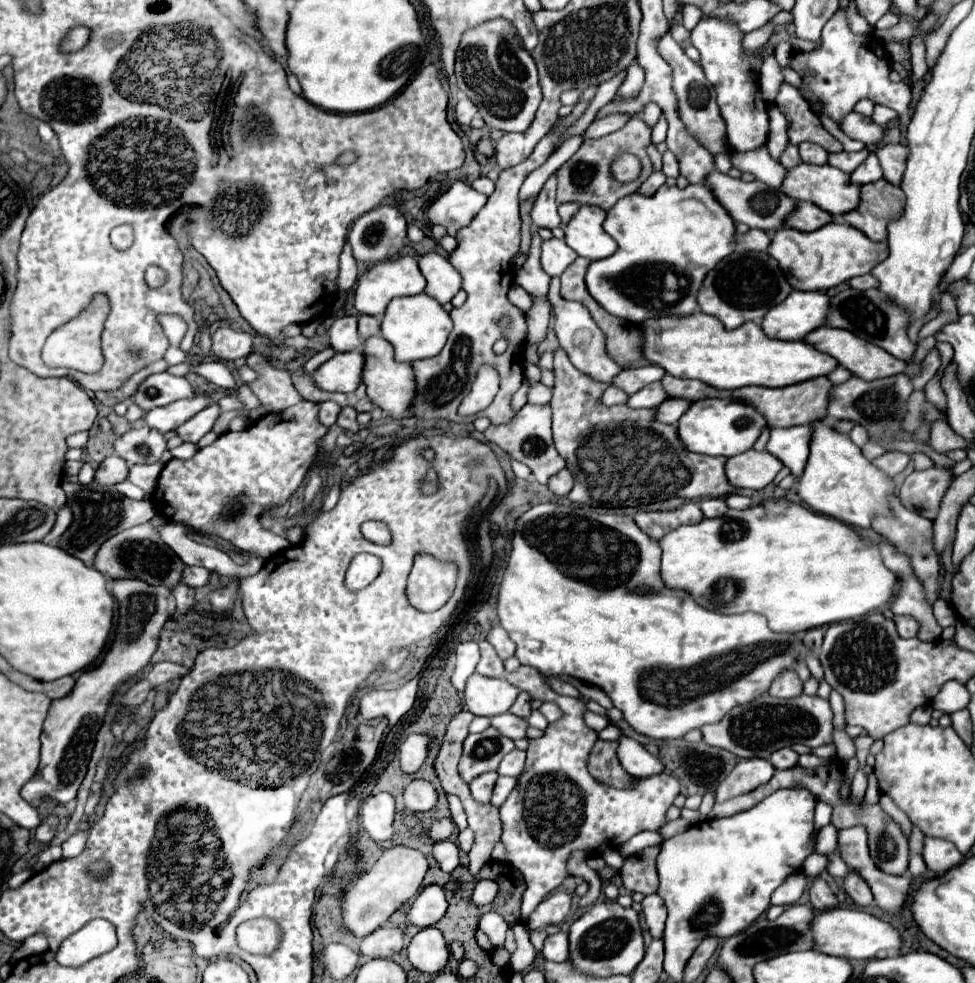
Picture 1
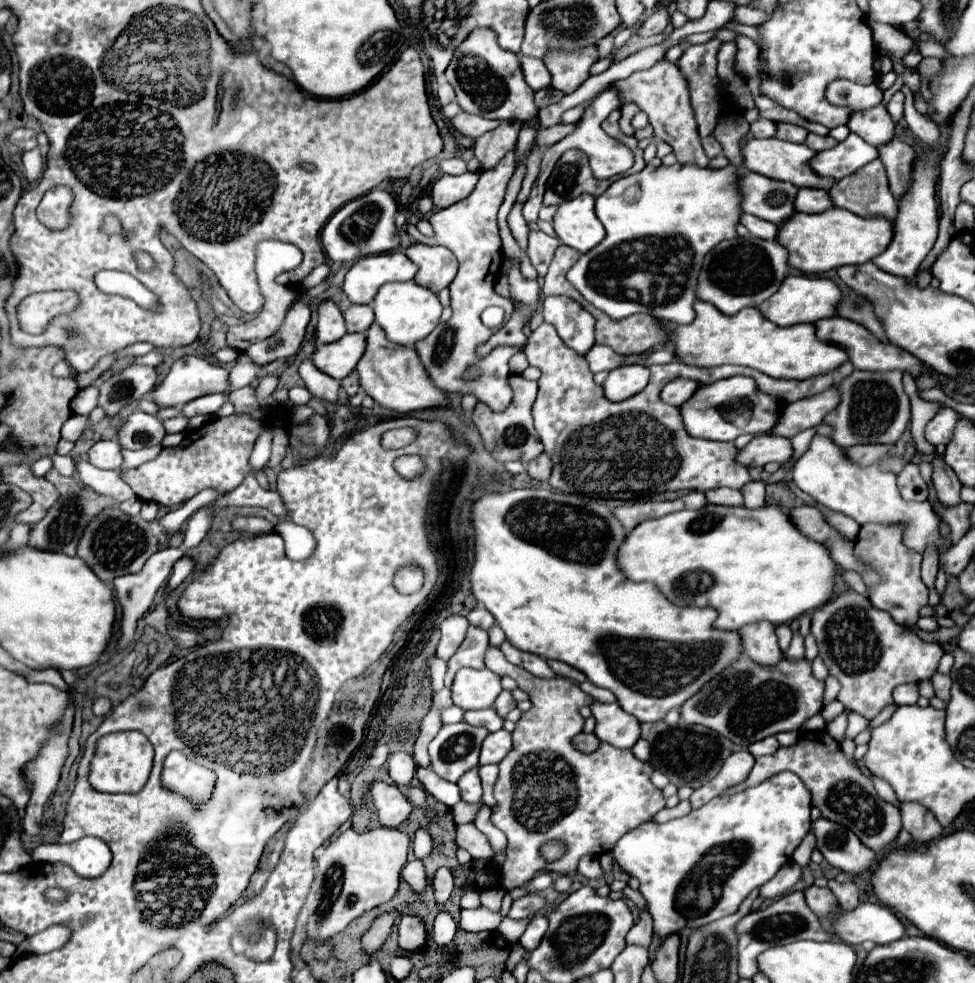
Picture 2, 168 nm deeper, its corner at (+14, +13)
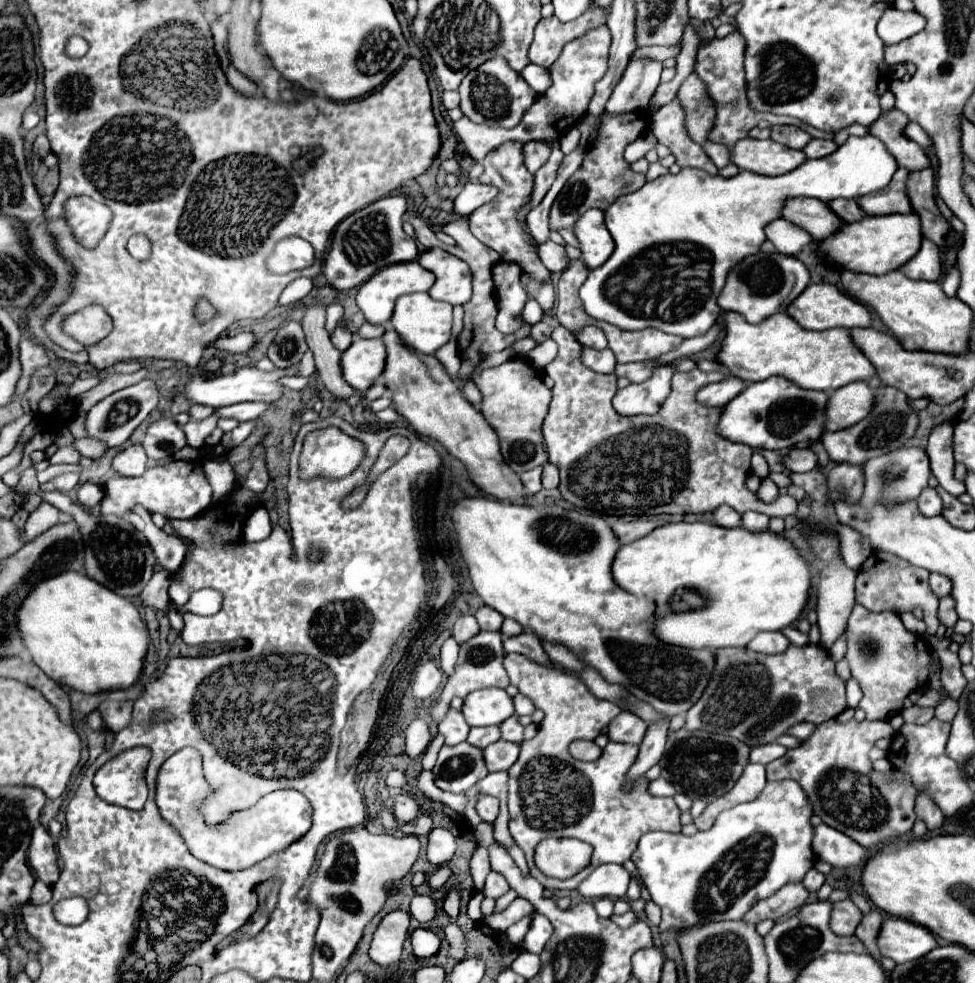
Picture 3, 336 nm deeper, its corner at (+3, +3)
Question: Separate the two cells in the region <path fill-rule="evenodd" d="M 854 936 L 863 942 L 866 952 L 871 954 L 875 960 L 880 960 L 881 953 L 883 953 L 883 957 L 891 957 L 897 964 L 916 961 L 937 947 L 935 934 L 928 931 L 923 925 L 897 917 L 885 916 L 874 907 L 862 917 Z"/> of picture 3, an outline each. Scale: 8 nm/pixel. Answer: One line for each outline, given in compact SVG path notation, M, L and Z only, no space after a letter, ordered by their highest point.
M871 908L870 912L862 917L854 936L865 945L866 952L875 960L881 959L881 953L877 944L877 938L884 922L885 915L878 908Z
M885 916L877 938L877 944L880 953L883 953L883 957L891 957L895 963L903 964L916 961L916 959L924 957L924 955L935 949L937 947L937 939L935 938L935 934L928 931L923 925L897 917Z

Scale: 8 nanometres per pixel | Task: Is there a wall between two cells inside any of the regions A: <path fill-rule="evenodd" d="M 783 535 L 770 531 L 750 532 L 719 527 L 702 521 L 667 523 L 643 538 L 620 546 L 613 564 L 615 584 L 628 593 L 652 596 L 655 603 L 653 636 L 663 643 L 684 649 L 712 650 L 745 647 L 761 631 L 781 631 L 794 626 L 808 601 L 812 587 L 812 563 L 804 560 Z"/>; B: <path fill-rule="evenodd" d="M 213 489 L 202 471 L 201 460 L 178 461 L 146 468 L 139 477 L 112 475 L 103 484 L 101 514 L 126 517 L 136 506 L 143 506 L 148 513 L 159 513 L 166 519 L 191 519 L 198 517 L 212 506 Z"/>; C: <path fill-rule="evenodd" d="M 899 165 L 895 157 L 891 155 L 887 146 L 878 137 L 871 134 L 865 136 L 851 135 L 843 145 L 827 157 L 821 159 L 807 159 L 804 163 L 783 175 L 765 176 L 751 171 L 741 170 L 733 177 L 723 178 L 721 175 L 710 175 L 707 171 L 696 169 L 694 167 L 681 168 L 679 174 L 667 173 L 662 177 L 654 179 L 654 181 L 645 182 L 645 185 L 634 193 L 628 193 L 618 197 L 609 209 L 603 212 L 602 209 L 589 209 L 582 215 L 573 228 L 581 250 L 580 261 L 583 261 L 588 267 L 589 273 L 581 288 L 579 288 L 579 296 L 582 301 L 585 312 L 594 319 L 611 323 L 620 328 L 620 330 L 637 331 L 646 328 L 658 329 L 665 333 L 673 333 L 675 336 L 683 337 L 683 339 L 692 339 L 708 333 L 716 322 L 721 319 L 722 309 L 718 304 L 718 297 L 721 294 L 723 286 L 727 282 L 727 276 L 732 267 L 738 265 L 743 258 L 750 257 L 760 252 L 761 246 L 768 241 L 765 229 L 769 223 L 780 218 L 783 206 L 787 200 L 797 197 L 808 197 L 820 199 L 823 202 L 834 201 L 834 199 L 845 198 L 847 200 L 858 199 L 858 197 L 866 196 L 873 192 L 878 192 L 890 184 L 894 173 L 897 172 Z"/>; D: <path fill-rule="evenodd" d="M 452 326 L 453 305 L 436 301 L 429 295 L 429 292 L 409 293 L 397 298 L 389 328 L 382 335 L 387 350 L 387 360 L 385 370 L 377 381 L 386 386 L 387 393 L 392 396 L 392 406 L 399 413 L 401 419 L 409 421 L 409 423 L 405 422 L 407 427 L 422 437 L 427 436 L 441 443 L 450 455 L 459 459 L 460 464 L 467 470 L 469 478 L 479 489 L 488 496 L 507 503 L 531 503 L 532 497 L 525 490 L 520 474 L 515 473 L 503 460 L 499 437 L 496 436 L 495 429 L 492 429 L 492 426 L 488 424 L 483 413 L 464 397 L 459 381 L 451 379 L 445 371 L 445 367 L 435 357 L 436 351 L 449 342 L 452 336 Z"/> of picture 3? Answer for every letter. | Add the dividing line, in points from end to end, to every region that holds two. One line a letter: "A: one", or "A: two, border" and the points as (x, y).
A: one
B: one
C: two, border (604, 211), (605, 227), (612, 238), (614, 248), (612, 253), (602, 263), (589, 270)
D: two, border (389, 327), (391, 326), (406, 344), (417, 351), (434, 354)

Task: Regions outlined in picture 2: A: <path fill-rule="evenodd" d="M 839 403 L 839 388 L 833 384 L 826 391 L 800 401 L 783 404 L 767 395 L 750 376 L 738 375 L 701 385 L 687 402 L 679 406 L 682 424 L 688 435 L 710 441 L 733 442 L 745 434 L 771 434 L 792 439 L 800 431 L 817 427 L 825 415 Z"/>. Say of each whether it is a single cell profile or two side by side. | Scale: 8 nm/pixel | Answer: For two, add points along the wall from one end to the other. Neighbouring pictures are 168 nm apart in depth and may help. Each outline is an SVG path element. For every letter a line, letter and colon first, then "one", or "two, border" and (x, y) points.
A: two, border (783, 404), (777, 418), (769, 432)

